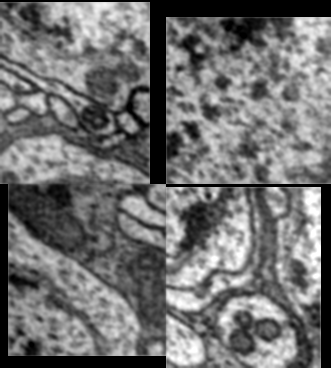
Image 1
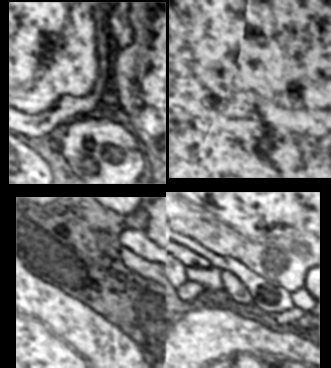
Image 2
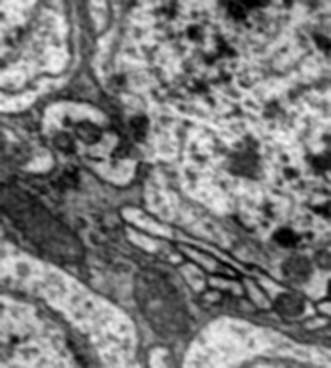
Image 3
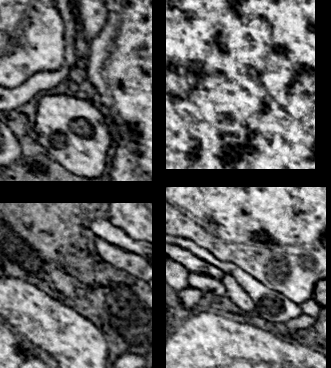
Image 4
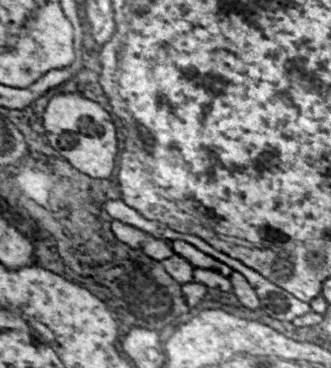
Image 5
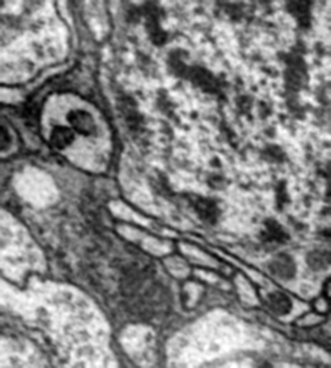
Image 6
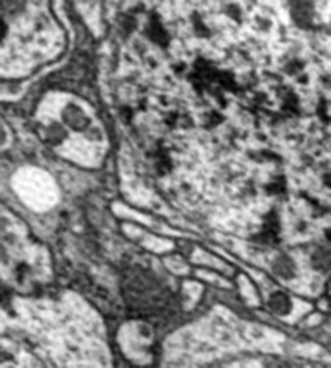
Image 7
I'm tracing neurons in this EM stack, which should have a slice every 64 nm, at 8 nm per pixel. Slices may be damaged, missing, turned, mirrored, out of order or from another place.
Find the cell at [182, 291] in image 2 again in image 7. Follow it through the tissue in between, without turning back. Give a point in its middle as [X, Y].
[192, 292]

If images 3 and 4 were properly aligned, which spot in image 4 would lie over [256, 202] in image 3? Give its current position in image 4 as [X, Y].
[237, 202]

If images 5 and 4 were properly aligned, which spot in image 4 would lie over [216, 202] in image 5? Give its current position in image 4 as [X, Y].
[211, 205]

